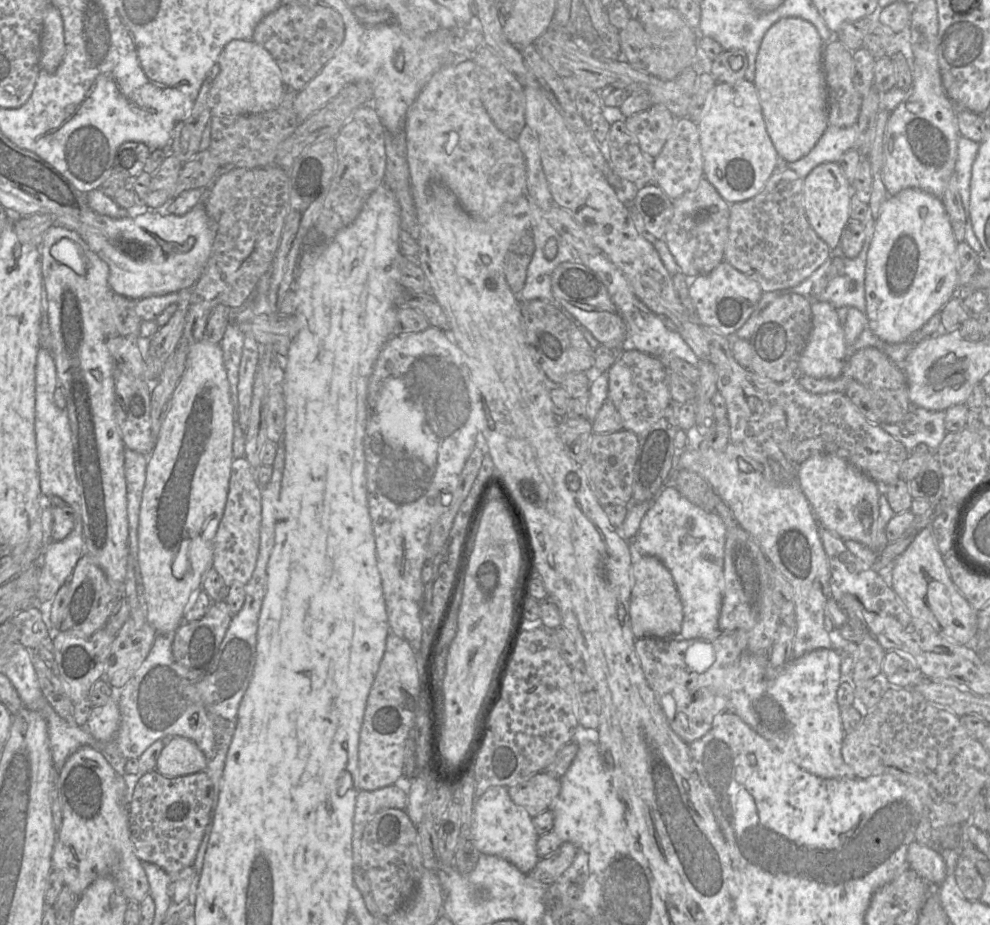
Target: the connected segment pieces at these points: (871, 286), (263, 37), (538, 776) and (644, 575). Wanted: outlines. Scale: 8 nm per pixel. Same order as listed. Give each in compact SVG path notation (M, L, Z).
M914 188L888 196L876 219L865 273L867 326L880 340L905 342L956 296L957 245L941 198Z
M297 1L285 4L267 14L256 25L252 40L273 57L283 82L293 91L302 90L333 57L344 39L344 23L331 6L318 3L308 8Z
M538 772L507 789L511 800L533 818L551 808L560 787L560 778Z
M644 554L633 562L632 573L630 619L634 638L672 638L676 636L681 630L683 610L669 570L658 558Z

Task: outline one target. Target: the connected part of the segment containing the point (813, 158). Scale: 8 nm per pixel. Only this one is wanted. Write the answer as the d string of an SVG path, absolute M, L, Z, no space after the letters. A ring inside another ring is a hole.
M856 123L845 128L828 125L813 149L796 162L787 162L787 168L804 179L822 163L837 163L847 150L856 147L857 130Z

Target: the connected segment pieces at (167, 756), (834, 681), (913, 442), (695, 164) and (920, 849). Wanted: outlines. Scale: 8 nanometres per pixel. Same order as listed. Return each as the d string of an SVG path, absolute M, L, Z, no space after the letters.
M173 736L162 749L156 769L168 778L205 771L206 757L196 743L182 736Z
M816 649L798 659L792 659L780 670L769 666L768 653L753 654L747 650L726 670L725 684L729 709L722 712L735 713L755 732L801 769L824 779L854 777L844 762L841 747L844 730L836 694L840 685L840 657L835 649Z
M909 402L909 411L912 411L919 418L919 431L903 436L897 424L884 424L884 431L899 442L902 440L908 455L913 453L914 447L919 443L925 443L929 447L929 451L936 451L946 434L945 410L929 411L911 405Z
M689 117L677 118L661 152L654 158L654 182L674 201L686 192L695 190L703 177L698 123Z
M913 841L907 851L909 867L930 887L938 887L946 877L946 865L940 852Z

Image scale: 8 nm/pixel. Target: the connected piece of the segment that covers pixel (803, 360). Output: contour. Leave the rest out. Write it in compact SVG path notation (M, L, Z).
M828 302L811 305L812 329L800 356L798 372L815 379L836 379L841 375L846 351L844 328L838 319L837 309Z

